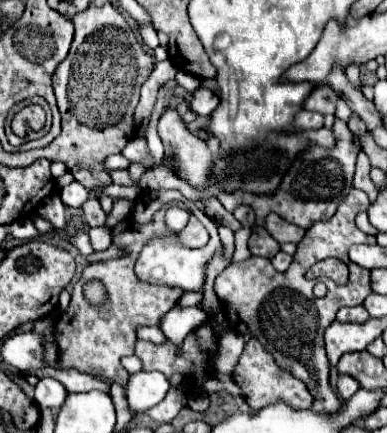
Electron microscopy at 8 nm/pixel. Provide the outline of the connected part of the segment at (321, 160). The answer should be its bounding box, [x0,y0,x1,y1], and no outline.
[139,118,359,228]

